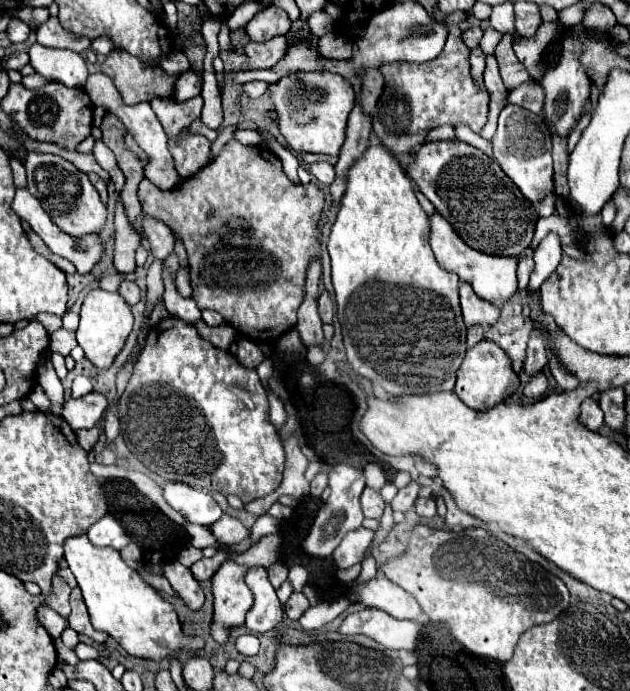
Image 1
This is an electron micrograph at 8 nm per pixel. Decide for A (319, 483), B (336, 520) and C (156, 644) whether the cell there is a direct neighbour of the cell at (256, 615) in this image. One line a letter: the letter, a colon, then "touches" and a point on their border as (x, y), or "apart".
A: apart
B: apart
C: apart

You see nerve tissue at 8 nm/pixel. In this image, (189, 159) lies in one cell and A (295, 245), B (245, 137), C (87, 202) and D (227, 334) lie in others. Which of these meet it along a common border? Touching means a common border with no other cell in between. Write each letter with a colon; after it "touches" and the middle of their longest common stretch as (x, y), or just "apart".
A: touches (197, 171)
B: apart
C: apart
D: apart

